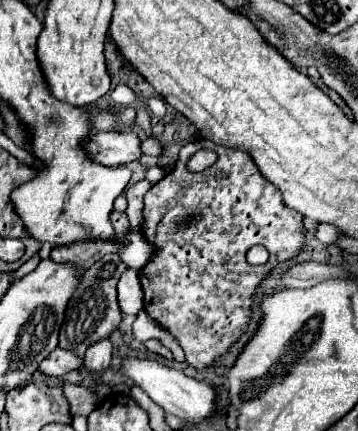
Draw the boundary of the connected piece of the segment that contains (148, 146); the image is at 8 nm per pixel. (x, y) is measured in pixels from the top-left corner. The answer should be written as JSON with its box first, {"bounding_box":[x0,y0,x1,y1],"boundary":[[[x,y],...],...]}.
{"bounding_box":[141,138,164,156],"boundary":[[[146,138],[144,142],[141,143],[142,152],[144,154],[150,154],[150,156],[162,156],[162,152],[164,152],[164,148],[162,148],[162,144],[158,142],[158,138]]]}

